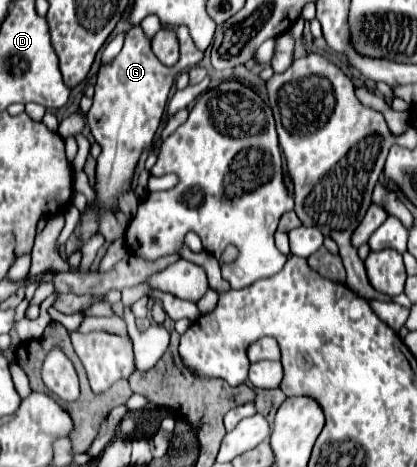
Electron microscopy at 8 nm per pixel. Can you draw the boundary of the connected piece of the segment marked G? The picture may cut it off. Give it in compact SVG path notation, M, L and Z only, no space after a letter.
M137 25L129 29L125 35L125 45L121 53L109 61L103 63L97 73L95 83L95 97L93 105L87 113L87 127L91 129L91 135L95 133L95 141L101 145L101 155L97 157L97 171L95 171L95 201L91 207L87 207L79 219L79 225L73 231L73 237L79 245L85 245L91 237L99 233L99 219L101 213L117 213L119 211L119 195L133 191L133 175L135 167L139 163L141 153L153 145L155 133L161 125L165 105L169 101L169 93L175 85L175 79L181 71L195 67L203 53L195 47L189 29L185 25L175 28L175 33L180 44L180 59L175 67L165 67L151 51L149 37L145 31Z

